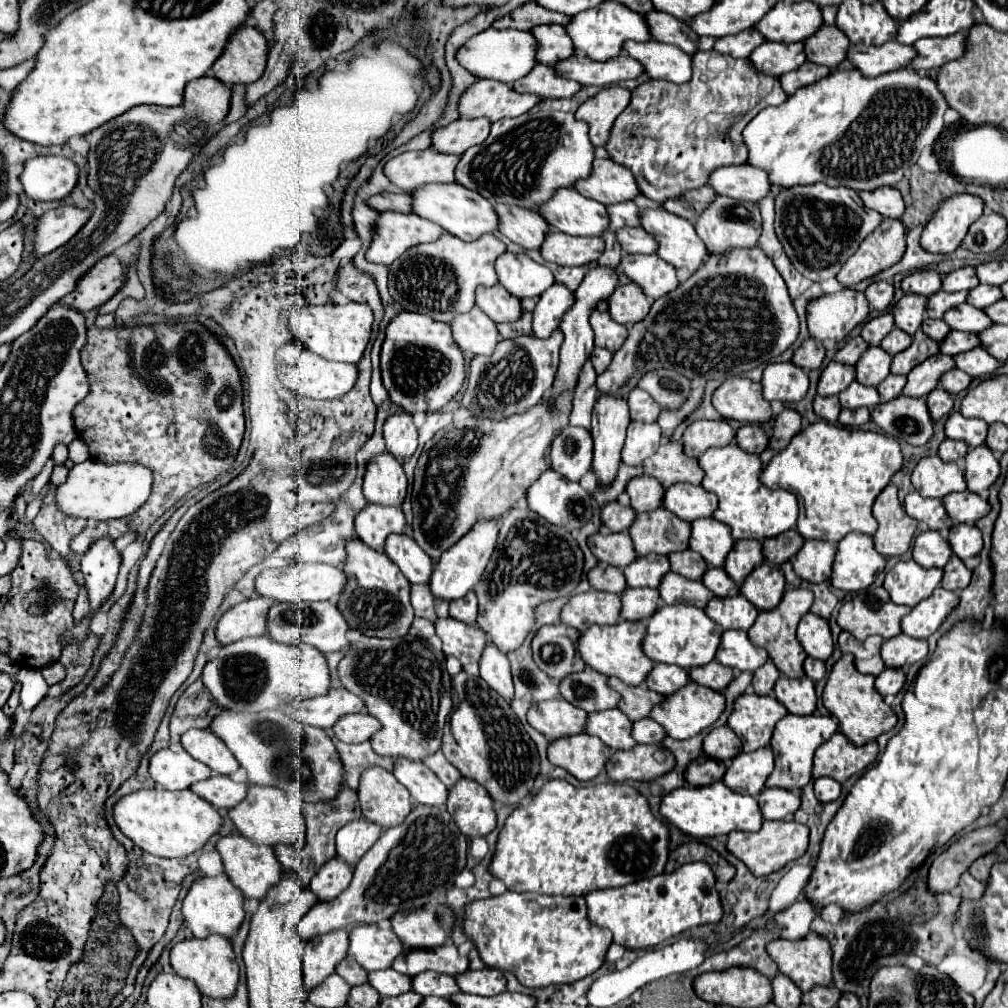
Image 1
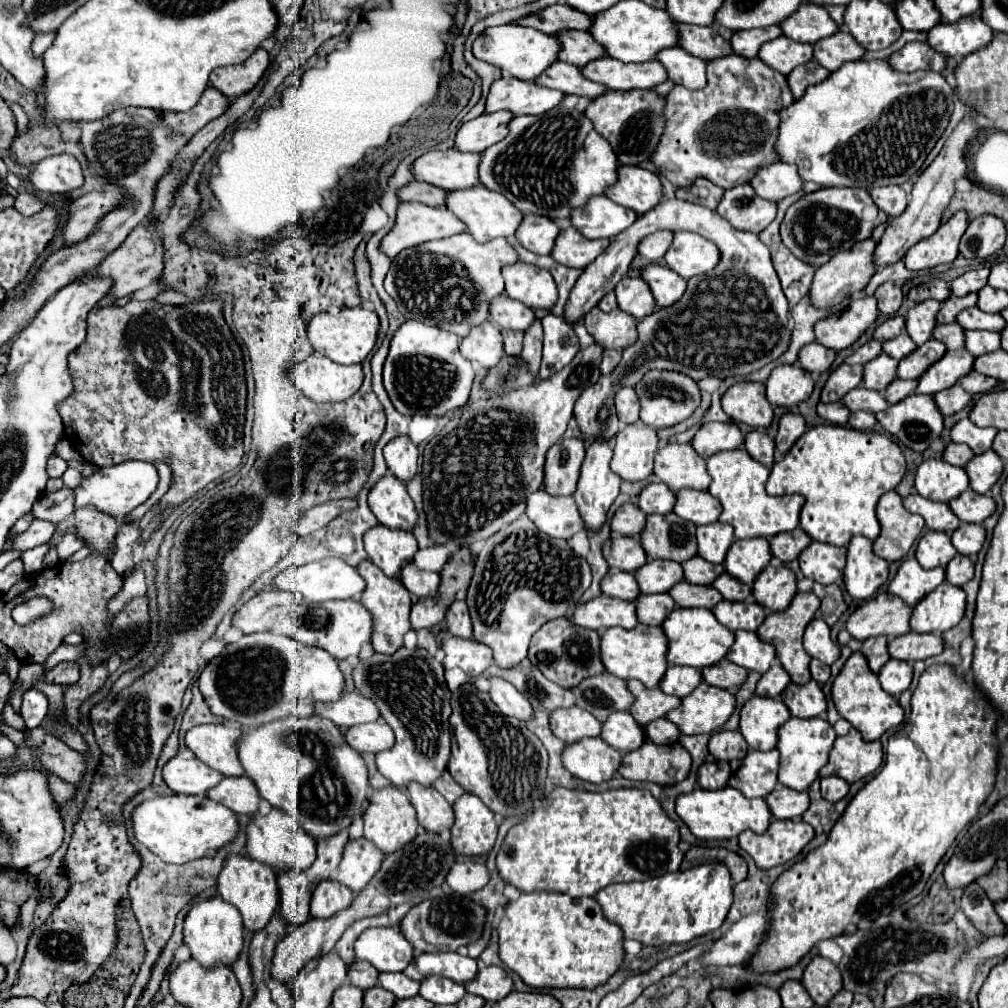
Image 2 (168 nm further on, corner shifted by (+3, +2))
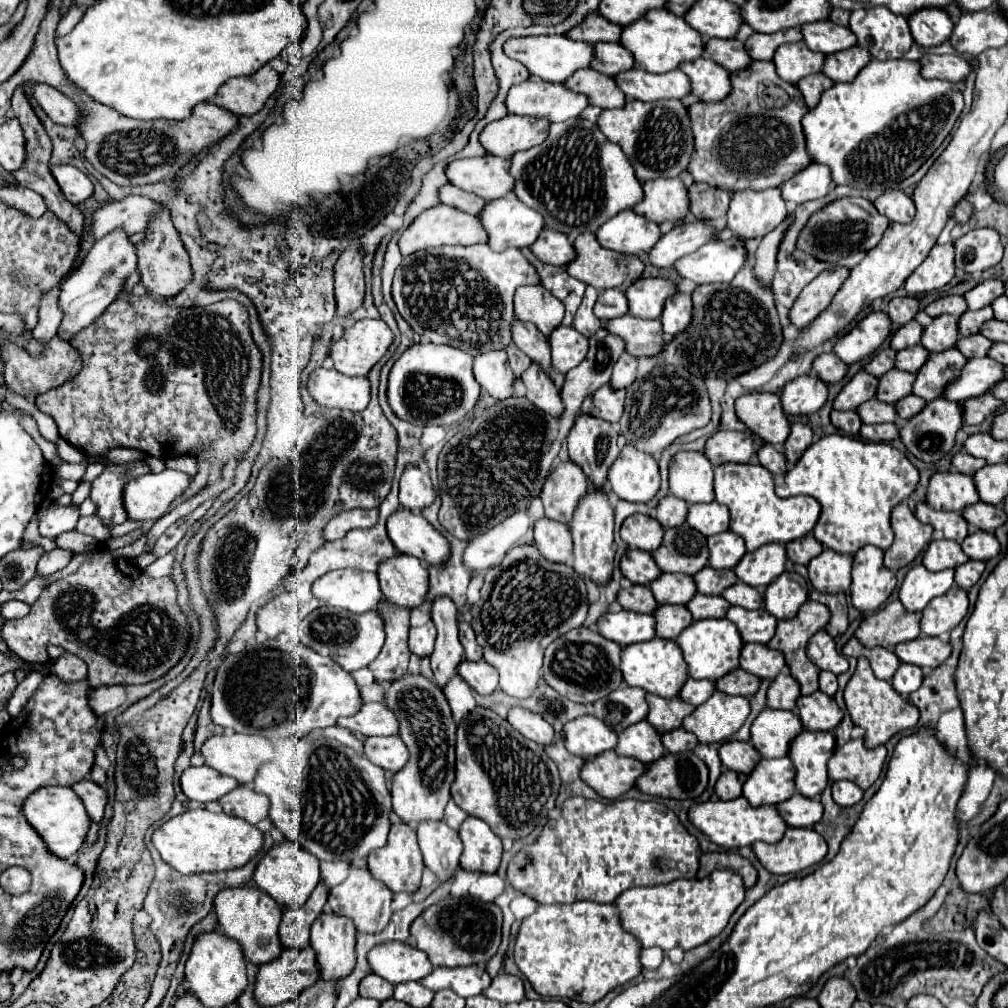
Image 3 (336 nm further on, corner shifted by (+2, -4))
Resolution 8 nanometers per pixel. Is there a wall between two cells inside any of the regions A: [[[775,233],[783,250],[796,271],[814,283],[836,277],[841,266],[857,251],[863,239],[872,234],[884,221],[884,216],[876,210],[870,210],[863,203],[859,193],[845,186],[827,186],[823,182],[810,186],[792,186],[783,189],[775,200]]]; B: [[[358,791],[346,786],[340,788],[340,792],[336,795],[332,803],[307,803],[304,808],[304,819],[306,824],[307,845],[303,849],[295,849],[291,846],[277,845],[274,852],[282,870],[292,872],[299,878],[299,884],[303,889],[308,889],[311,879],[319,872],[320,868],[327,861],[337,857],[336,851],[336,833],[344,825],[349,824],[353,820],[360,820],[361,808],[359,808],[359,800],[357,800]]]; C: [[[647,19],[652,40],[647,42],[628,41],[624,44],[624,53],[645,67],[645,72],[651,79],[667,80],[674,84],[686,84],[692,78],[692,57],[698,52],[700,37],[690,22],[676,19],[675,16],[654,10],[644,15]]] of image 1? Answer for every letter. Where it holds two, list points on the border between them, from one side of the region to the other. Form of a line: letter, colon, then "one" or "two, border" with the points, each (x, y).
A: one
B: one
C: two, border (652, 39), (673, 43), (691, 57)

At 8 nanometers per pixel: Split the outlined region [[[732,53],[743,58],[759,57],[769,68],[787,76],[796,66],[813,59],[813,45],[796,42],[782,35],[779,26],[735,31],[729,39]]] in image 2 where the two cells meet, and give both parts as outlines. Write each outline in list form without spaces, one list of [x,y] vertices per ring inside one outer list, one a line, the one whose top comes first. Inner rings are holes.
[[[777,25],[763,29],[735,31],[735,34],[729,39],[729,45],[732,48],[732,53],[752,59],[757,57],[760,47],[765,42],[775,40],[780,35],[782,35],[782,32]]]
[[[780,35],[775,40],[765,42],[760,47],[757,57],[769,68],[787,76],[796,66],[812,61],[813,45],[796,42]]]

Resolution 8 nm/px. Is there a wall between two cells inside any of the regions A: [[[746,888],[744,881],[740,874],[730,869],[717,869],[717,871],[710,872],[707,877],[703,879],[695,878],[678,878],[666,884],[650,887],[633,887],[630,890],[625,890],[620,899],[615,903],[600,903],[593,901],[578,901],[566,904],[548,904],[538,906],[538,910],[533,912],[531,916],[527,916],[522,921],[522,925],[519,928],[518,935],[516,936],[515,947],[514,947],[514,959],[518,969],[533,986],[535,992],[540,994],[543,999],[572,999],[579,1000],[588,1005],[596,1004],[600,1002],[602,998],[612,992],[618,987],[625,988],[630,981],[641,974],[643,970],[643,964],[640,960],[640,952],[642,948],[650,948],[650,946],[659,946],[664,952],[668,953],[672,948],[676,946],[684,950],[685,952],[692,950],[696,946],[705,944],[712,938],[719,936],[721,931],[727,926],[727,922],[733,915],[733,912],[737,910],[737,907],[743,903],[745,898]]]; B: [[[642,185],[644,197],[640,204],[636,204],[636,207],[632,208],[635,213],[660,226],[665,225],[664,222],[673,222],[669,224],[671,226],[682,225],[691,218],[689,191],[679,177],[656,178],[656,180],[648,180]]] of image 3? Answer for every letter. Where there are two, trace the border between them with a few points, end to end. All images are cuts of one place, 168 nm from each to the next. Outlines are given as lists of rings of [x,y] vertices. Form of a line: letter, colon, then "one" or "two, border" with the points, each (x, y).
A: two, border (615, 903), (615, 907), (619, 912), (620, 924), (640, 942), (642, 947)
B: one

